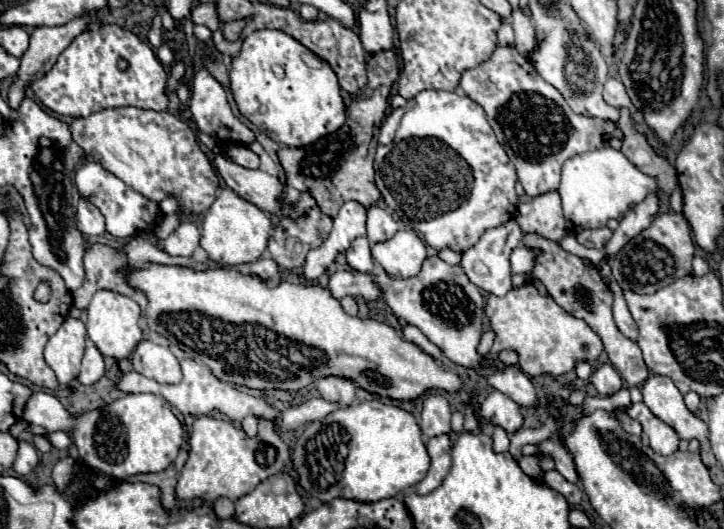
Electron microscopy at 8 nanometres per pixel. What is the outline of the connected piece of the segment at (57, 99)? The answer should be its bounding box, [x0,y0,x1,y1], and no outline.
[30,24,168,118]

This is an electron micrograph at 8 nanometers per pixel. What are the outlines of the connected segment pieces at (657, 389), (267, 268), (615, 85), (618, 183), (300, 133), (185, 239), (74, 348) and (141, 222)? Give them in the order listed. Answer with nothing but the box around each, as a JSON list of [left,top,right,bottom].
[[640,376,708,450],[238,256,280,280],[604,78,632,108],[558,148,656,234],[230,30,346,146],[164,220,200,256],[44,318,86,384],[74,160,162,238]]

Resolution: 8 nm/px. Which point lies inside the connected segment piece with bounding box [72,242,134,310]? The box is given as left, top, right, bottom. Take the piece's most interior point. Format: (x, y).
(104, 267)

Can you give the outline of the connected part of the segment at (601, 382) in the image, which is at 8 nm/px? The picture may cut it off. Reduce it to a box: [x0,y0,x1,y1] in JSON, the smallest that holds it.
[590,364,622,396]

